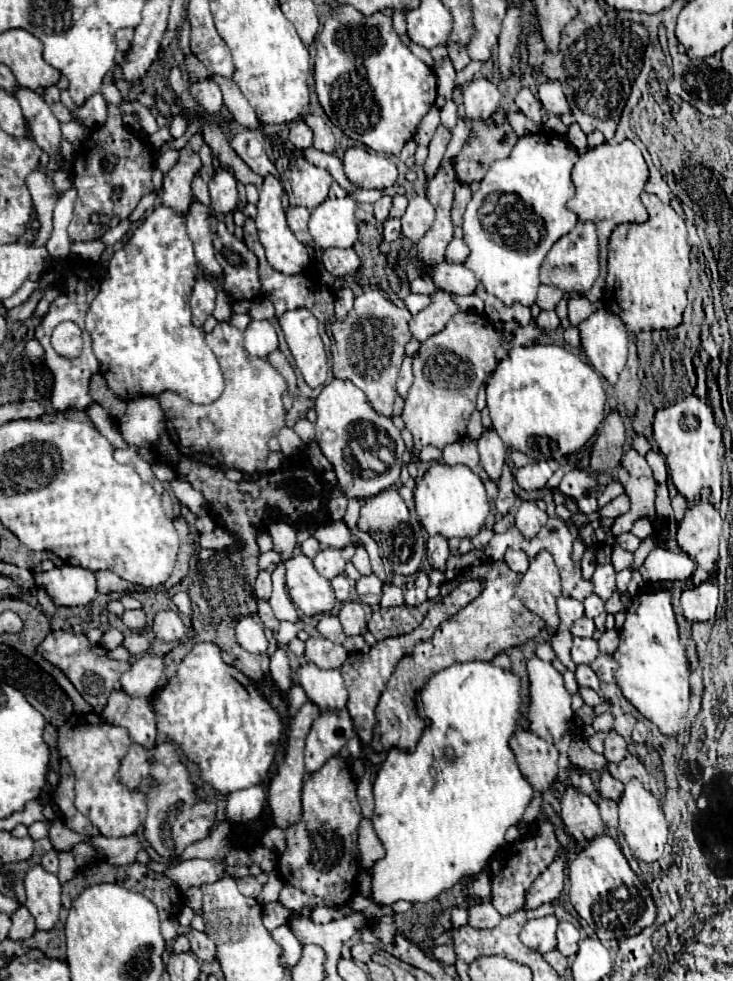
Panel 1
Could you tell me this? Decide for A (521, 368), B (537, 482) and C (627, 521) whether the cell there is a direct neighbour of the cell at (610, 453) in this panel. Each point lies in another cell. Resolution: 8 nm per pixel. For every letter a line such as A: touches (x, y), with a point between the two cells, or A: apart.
A: touches (599, 427)
B: apart
C: touches (620, 460)

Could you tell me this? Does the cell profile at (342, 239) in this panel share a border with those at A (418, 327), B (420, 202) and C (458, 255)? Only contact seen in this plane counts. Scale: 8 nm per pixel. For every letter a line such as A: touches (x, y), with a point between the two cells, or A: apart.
A: apart
B: apart
C: apart

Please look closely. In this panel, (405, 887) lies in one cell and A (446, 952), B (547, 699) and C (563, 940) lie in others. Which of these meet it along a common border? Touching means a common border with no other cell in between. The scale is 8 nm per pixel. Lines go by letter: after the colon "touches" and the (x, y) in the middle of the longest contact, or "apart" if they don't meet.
A: apart
B: touches (526, 709)
C: apart

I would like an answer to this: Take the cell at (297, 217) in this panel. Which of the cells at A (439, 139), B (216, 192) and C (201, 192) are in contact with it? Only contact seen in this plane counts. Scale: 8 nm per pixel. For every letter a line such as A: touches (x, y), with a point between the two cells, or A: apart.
A: apart
B: apart
C: apart

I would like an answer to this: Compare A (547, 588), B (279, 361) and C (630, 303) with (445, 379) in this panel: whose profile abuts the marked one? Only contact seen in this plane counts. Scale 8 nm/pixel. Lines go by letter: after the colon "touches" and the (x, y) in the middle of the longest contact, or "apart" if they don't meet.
A: apart
B: apart
C: apart

